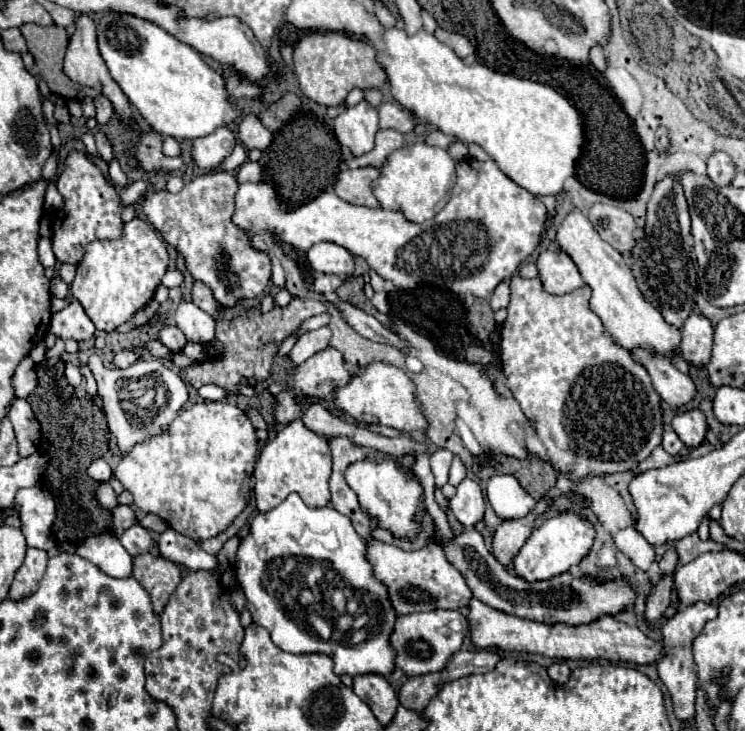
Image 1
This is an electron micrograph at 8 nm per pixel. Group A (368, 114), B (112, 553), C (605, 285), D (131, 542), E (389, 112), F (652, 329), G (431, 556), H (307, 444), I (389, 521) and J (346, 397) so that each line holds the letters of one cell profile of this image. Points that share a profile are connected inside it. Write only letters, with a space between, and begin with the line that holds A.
A
B
C F
D
E
G
H
I
J

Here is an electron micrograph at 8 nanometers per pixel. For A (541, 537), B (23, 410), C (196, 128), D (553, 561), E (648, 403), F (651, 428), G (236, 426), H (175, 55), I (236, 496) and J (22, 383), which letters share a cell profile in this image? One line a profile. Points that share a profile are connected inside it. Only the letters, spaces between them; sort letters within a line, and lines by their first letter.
A D
B
C H
E F
G I
J

